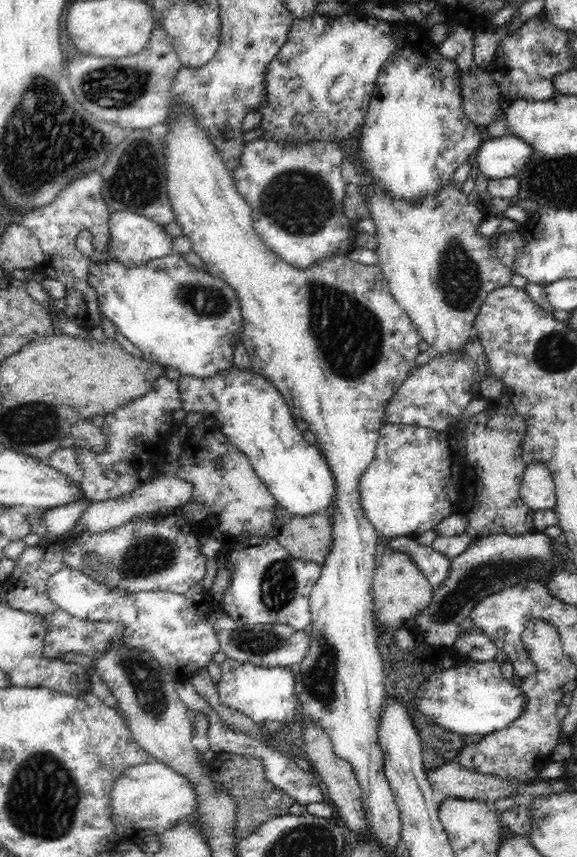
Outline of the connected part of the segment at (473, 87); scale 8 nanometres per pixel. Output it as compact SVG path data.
M476 68L471 73L460 74L462 85L462 109L468 115L468 119L477 125L487 126L493 122L495 115L500 112L500 87L499 82L493 79L493 75L488 70Z

